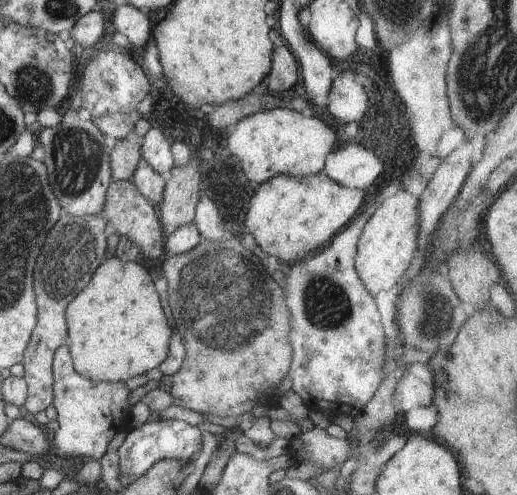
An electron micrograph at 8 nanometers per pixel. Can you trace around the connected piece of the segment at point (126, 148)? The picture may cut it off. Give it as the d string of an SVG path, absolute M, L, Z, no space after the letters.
M126 138L117 139L110 149L110 166L113 180L131 181L139 161L142 159L140 148L127 141Z

